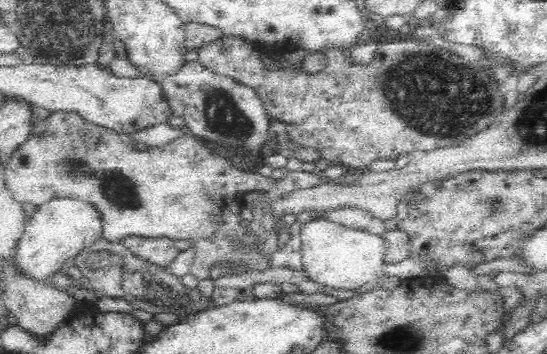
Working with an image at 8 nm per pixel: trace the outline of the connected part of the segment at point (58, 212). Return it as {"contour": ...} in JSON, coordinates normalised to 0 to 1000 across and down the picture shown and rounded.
{"contour":[[[95,556],[68,582],[64,602],[49,616],[44,661],[31,692],[35,749],[51,777],[86,794],[97,768],[117,766],[148,701],[188,675],[188,636],[188,605],[172,571],[146,556]]]}

